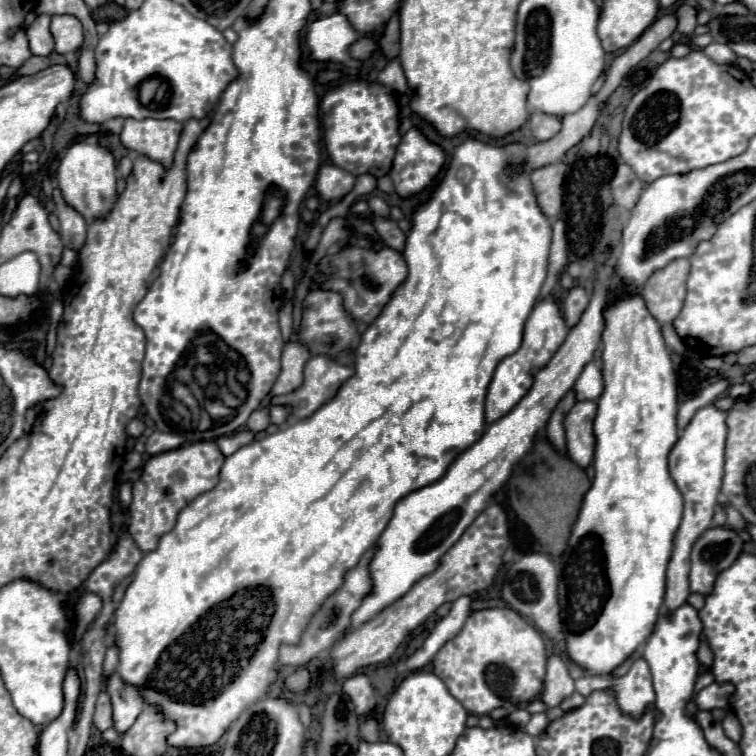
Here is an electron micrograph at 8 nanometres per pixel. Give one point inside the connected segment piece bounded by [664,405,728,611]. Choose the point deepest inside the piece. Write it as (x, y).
(696, 462)

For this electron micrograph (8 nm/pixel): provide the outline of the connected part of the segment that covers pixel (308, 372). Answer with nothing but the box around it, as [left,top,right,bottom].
[278,355,352,419]

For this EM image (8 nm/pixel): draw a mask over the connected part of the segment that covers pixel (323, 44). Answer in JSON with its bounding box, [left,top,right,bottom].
[306,13,358,61]

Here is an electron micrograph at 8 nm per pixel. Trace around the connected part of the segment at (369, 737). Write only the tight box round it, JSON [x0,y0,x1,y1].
[360,713,378,743]

